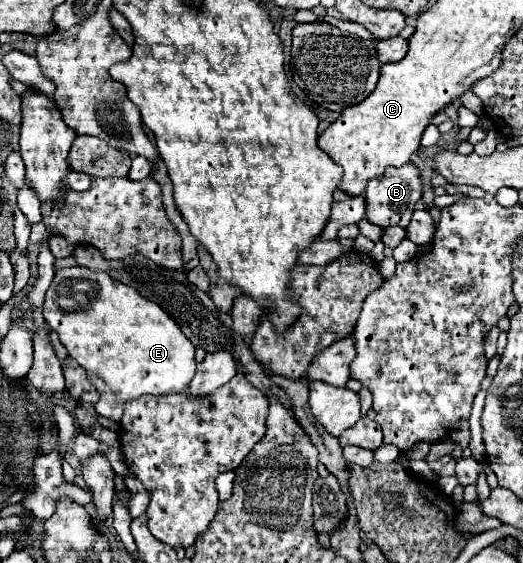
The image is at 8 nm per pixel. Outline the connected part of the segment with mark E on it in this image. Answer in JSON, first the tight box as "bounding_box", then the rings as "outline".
{"bounding_box":[43,266,197,422],"outline":[[[83,266],[63,268],[55,272],[55,278],[45,294],[43,316],[47,324],[59,334],[59,340],[65,344],[69,356],[87,372],[87,378],[99,392],[95,410],[101,416],[109,416],[115,422],[123,416],[123,404],[135,400],[143,394],[165,396],[183,392],[197,372],[195,346],[181,332],[179,324],[159,308],[159,304],[143,298],[135,288],[121,284],[107,276],[107,272],[95,272]]]}

